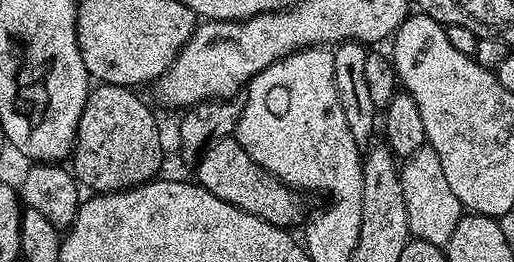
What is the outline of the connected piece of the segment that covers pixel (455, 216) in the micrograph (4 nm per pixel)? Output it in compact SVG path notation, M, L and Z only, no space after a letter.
M422 146L414 154L407 156L400 168L409 234L428 243L447 246L455 226L464 214L464 208L447 184L446 173L443 172L437 151L433 147Z

